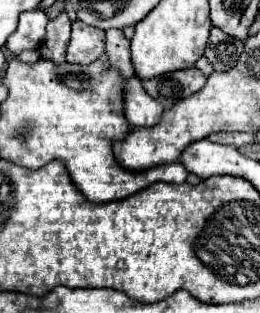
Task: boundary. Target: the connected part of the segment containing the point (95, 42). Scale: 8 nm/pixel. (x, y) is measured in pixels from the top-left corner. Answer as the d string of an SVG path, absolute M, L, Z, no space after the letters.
M80 20L72 24L72 36L66 46L66 62L70 64L92 64L104 52L106 32L88 26Z

